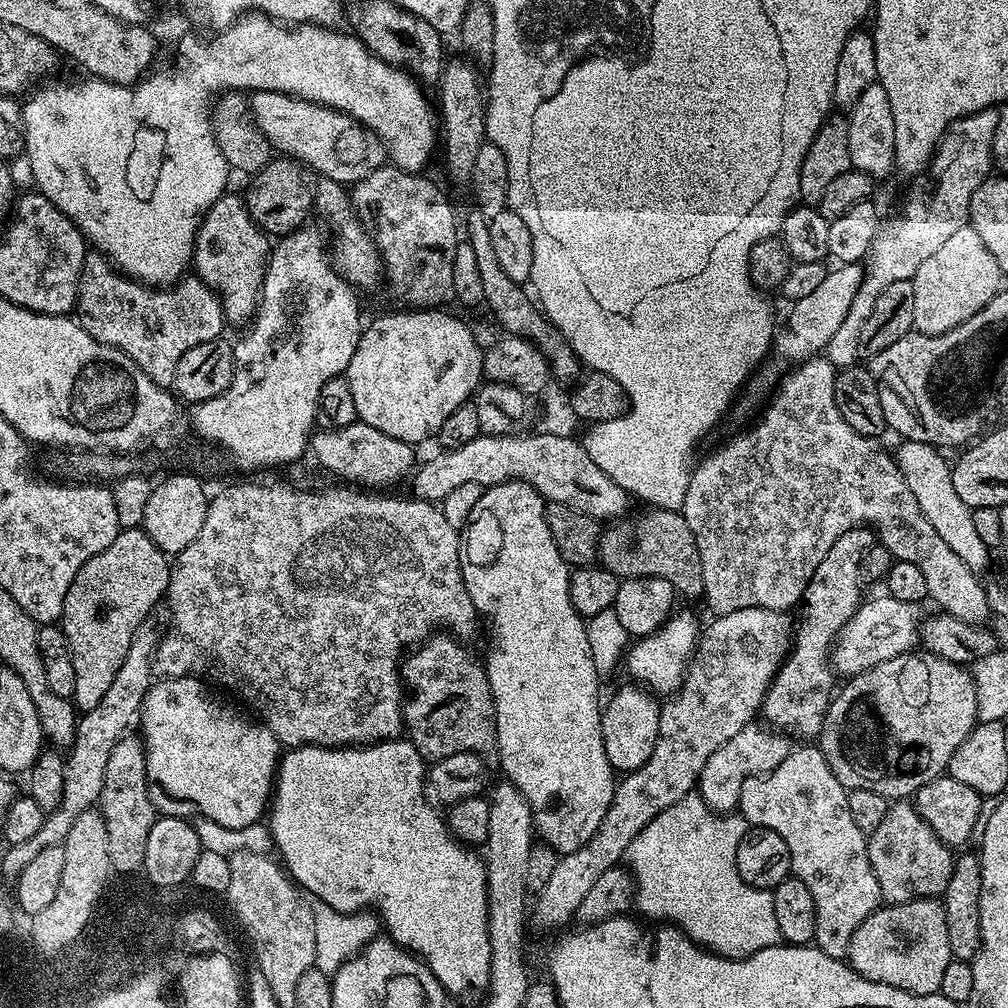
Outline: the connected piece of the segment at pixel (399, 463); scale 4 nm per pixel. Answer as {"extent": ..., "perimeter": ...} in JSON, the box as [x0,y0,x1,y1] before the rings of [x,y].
{"extent":[310,422,413,490],"perimeter":[[[359,422],[341,428],[320,428],[313,431],[310,441],[310,456],[313,456],[322,467],[336,476],[341,476],[341,481],[352,486],[363,486],[368,490],[384,490],[387,484],[396,484],[400,479],[407,477],[413,471],[412,464],[413,445],[402,442],[398,438],[390,438],[390,434],[382,434],[382,430],[374,430],[374,426],[366,426]]]}

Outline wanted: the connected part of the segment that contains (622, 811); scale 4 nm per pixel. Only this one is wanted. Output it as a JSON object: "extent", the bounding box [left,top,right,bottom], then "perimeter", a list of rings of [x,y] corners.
{"extent":[530,608,794,928],"perimeter":[[[747,608],[734,610],[734,614],[722,614],[713,619],[713,624],[703,629],[700,639],[696,641],[696,650],[688,662],[688,670],[684,673],[684,681],[675,692],[663,701],[658,722],[658,738],[654,742],[654,754],[646,758],[637,772],[629,772],[616,785],[616,793],[610,802],[610,810],[606,810],[606,818],[598,826],[594,838],[573,852],[563,853],[557,866],[546,881],[546,886],[535,893],[536,905],[531,905],[530,912],[544,928],[560,928],[569,919],[575,917],[578,906],[582,906],[582,898],[594,887],[594,882],[602,878],[606,870],[617,867],[625,859],[630,842],[643,830],[662,810],[674,806],[683,796],[689,795],[699,785],[702,766],[710,759],[710,754],[718,750],[738,730],[742,730],[757,719],[764,705],[764,696],[768,687],[776,677],[780,663],[784,661],[792,647],[794,624],[782,612],[765,608]]]}

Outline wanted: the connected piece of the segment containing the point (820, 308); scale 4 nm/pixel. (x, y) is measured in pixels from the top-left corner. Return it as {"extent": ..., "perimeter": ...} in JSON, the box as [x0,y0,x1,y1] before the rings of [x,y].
{"extent":[774,264,864,366],"perimeter":[[[842,264],[833,267],[826,279],[814,289],[814,294],[795,301],[788,316],[788,332],[777,331],[774,336],[774,356],[787,366],[803,364],[804,361],[821,355],[824,347],[834,338],[838,325],[850,314],[850,302],[864,281],[864,268],[860,264]]]}

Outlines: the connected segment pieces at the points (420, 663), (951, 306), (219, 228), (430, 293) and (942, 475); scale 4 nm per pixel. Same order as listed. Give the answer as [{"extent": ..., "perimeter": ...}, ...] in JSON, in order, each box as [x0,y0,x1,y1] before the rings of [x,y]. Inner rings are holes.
[{"extent":[400,634,496,762],"perimeter":[[[433,634],[415,645],[400,666],[404,689],[404,726],[407,739],[425,761],[435,762],[459,752],[495,757],[496,711],[488,669],[455,635]]]},{"extent":[911,226,1002,336],"perimeter":[[[971,226],[957,230],[927,262],[918,266],[918,274],[911,278],[914,286],[913,329],[927,336],[937,336],[954,330],[954,326],[962,326],[966,318],[974,318],[990,298],[1002,291],[1000,279],[1002,273],[998,262],[994,262],[990,250],[986,250],[975,230]]]},{"extent":[192,194,270,325],"perimeter":[[[225,194],[210,206],[200,229],[196,231],[196,245],[192,251],[195,275],[206,282],[224,301],[224,318],[229,325],[247,325],[260,304],[264,272],[268,269],[270,240],[252,221],[247,203]],[[269,243],[269,244],[268,244]]]},{"extent":[351,166,458,310],"perimeter":[[[385,166],[374,170],[374,174],[366,174],[366,178],[362,178],[358,183],[351,185],[352,205],[356,207],[360,214],[360,219],[368,225],[374,242],[378,246],[381,256],[384,258],[384,276],[386,284],[389,284],[402,299],[405,300],[405,305],[411,306],[416,310],[432,310],[437,306],[444,306],[447,300],[453,299],[452,291],[454,290],[454,250],[458,243],[456,237],[456,212],[452,209],[452,204],[448,201],[448,196],[435,184],[432,180],[427,180],[427,175],[417,174],[414,172],[403,172],[402,169],[395,166]]]},{"extent":[894,440,990,573],"perimeter":[[[904,440],[901,445],[901,448],[894,452],[894,459],[906,478],[906,486],[910,486],[910,494],[918,498],[918,506],[922,514],[926,514],[926,522],[934,526],[936,533],[942,537],[942,542],[946,542],[946,546],[950,546],[950,550],[954,550],[954,554],[958,554],[958,558],[962,558],[962,562],[966,562],[972,572],[983,573],[983,568],[988,564],[990,549],[974,530],[972,509],[968,508],[966,502],[962,502],[962,498],[958,498],[954,491],[954,478],[949,461],[944,461],[940,457],[943,455],[933,445],[913,440]]]}]

